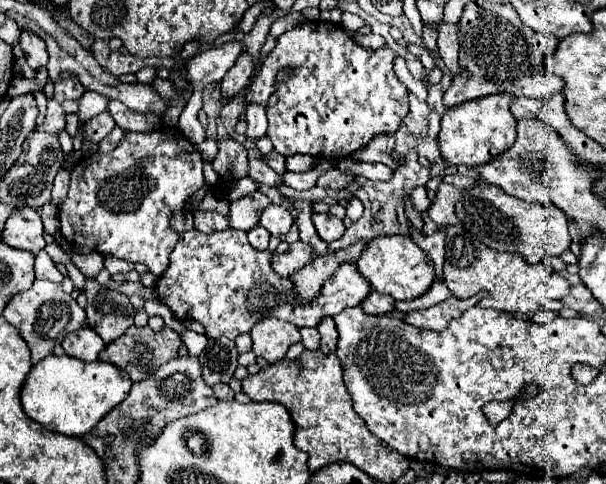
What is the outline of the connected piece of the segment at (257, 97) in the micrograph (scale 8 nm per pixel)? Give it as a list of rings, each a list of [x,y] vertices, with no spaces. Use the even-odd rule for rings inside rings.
[[[307,22],[283,36],[279,36],[275,50],[265,58],[265,66],[259,70],[259,78],[253,80],[247,104],[267,104],[271,94],[277,94],[277,104],[267,108],[268,128],[266,136],[271,138],[273,148],[283,156],[309,154],[325,158],[347,158],[353,152],[367,146],[379,134],[397,132],[401,120],[409,112],[409,90],[397,78],[393,70],[397,54],[383,46],[379,50],[365,50],[355,44],[341,26],[327,22]],[[283,68],[297,70],[297,82],[291,78],[285,84],[277,84],[277,74]]]

